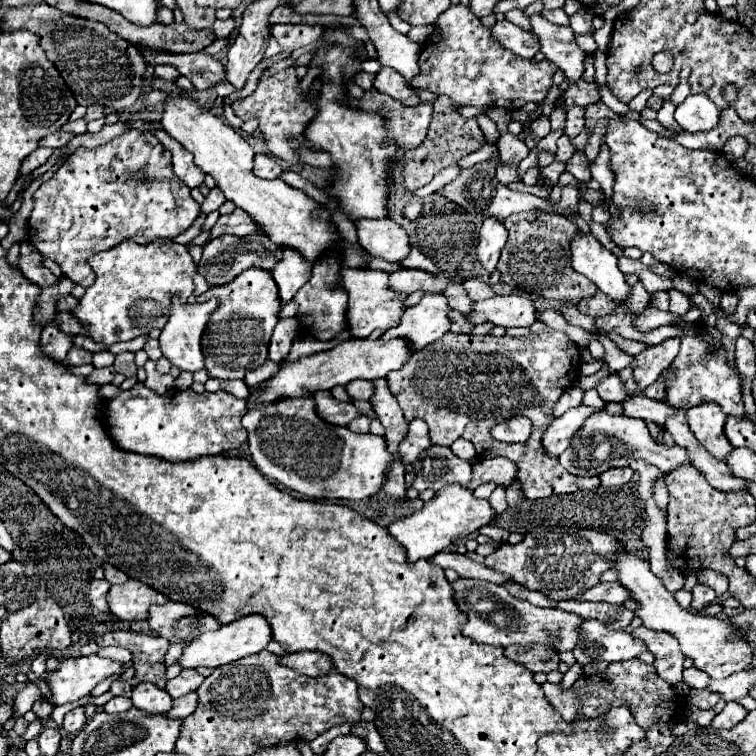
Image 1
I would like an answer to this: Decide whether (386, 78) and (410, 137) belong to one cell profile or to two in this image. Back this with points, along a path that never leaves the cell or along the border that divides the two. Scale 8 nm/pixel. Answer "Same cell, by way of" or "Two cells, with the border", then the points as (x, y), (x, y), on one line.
Two cells, with the border (373, 87), (378, 92), (387, 94), (406, 106), (414, 107), (421, 104), (421, 101)

